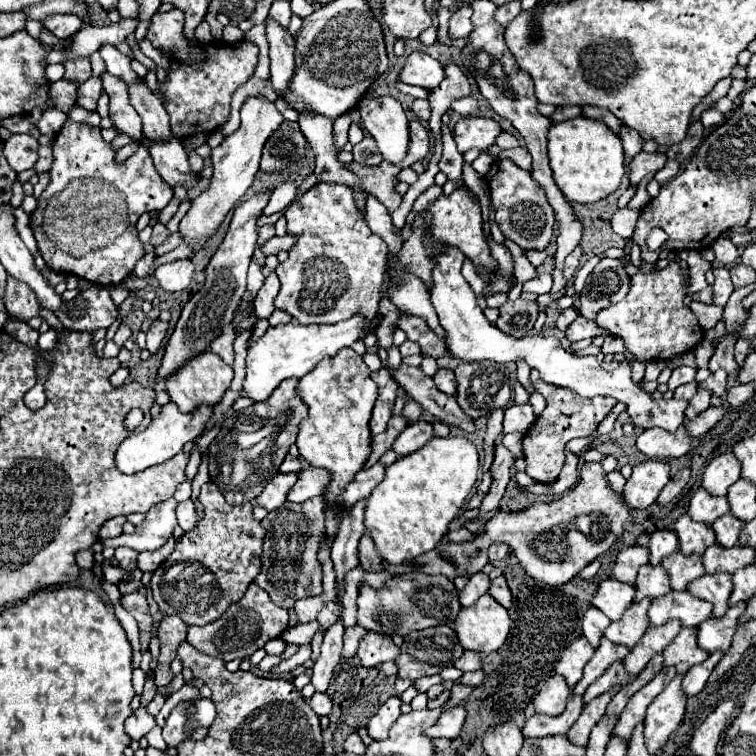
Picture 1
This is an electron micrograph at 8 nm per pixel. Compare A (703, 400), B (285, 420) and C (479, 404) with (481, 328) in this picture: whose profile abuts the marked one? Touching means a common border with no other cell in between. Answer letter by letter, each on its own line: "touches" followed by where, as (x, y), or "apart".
A: touches (684, 411)
B: apart
C: touches (485, 359)

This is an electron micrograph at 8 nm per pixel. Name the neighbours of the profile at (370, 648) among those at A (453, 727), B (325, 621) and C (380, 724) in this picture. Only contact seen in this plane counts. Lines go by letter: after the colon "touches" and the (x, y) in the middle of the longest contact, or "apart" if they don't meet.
A: apart
B: apart
C: apart

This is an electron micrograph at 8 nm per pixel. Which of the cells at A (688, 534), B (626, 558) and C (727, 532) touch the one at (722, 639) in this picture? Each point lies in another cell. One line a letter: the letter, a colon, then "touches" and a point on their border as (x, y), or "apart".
A: apart
B: apart
C: apart

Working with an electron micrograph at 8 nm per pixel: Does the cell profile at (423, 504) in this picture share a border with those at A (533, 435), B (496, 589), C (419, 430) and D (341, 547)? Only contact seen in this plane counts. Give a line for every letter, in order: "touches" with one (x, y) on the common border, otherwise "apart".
A: apart
B: apart
C: touches (419, 448)
D: touches (363, 517)

